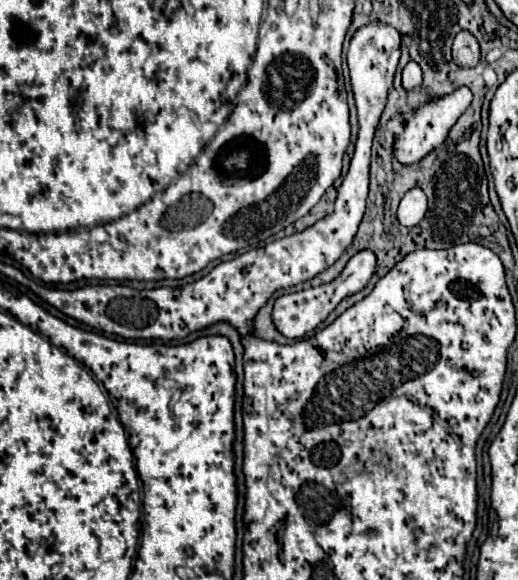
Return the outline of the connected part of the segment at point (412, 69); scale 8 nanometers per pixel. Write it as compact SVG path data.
M411 62L411 64L407 64L405 68L403 68L403 86L405 88L417 88L419 84L421 84L421 80L423 80L423 74L421 74L421 68L419 68L419 64L415 64L415 62Z

